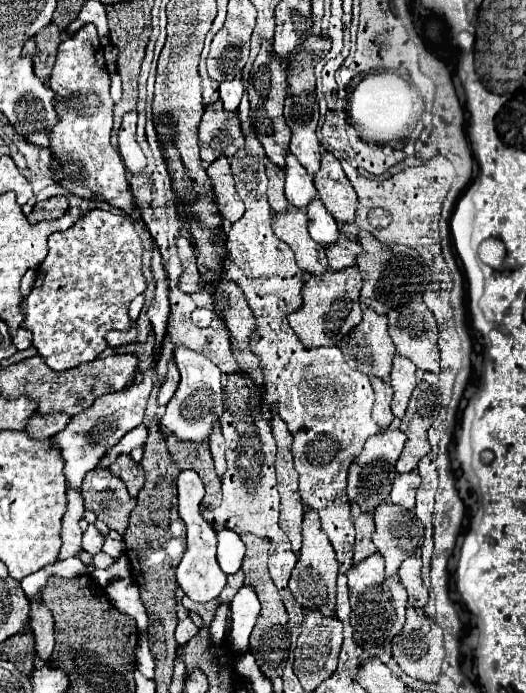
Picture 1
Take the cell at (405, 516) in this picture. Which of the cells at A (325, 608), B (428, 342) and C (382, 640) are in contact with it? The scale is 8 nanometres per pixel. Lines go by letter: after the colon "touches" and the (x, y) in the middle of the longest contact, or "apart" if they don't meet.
A: apart
B: apart
C: touches (384, 566)

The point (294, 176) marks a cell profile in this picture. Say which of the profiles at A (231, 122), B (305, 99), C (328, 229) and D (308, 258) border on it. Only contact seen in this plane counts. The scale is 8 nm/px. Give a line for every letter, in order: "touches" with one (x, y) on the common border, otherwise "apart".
A: apart
B: touches (300, 163)
C: touches (310, 201)
D: touches (298, 208)

